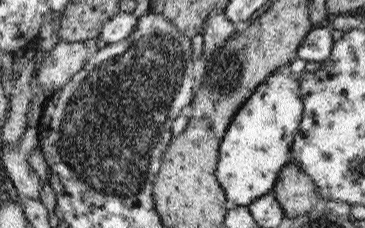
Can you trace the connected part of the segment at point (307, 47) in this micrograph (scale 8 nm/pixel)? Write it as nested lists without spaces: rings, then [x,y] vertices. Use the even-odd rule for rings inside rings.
[[[327,23],[316,26],[313,32],[305,37],[297,57],[306,63],[327,60],[335,48],[331,31],[332,28]]]

